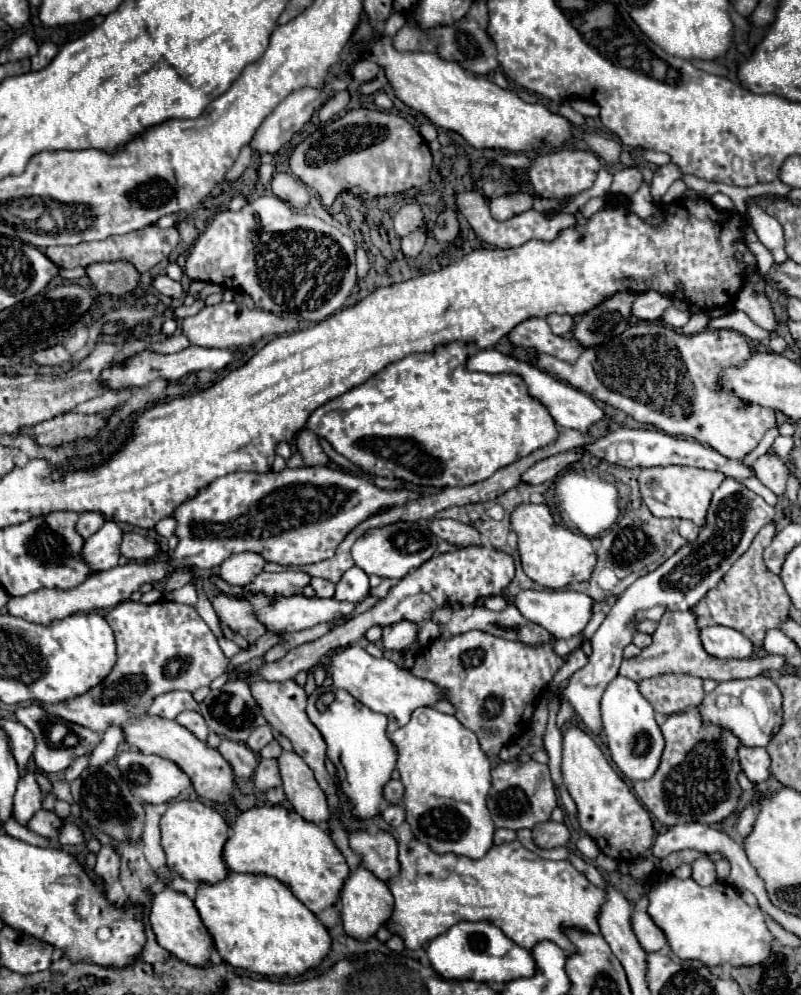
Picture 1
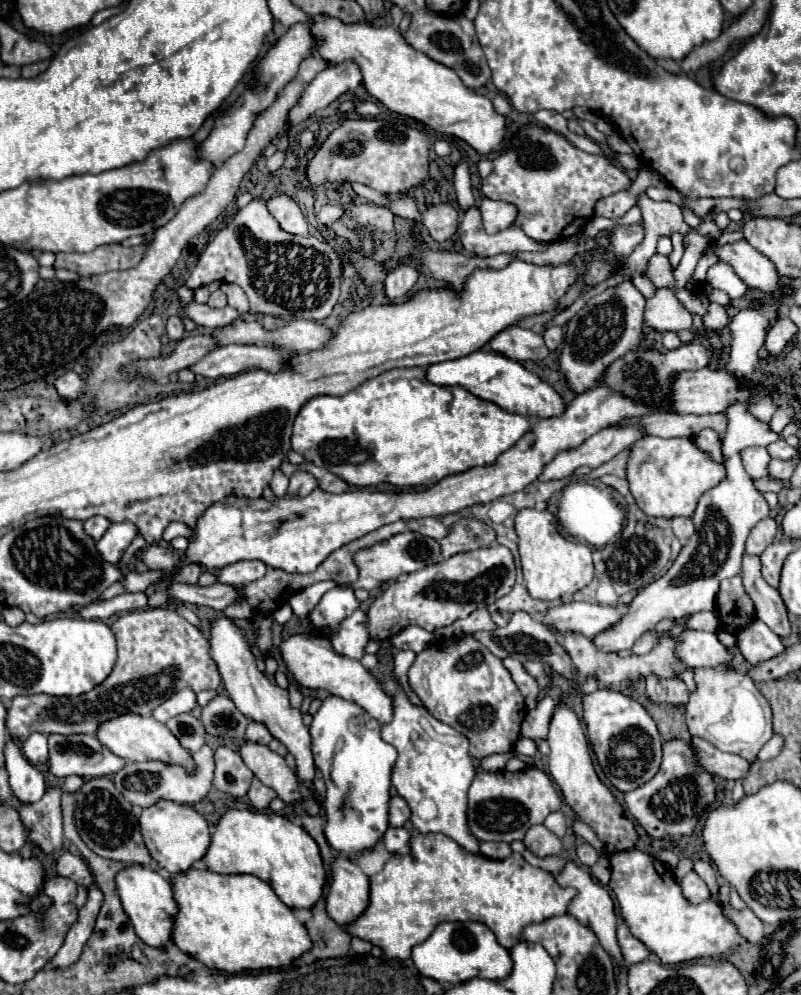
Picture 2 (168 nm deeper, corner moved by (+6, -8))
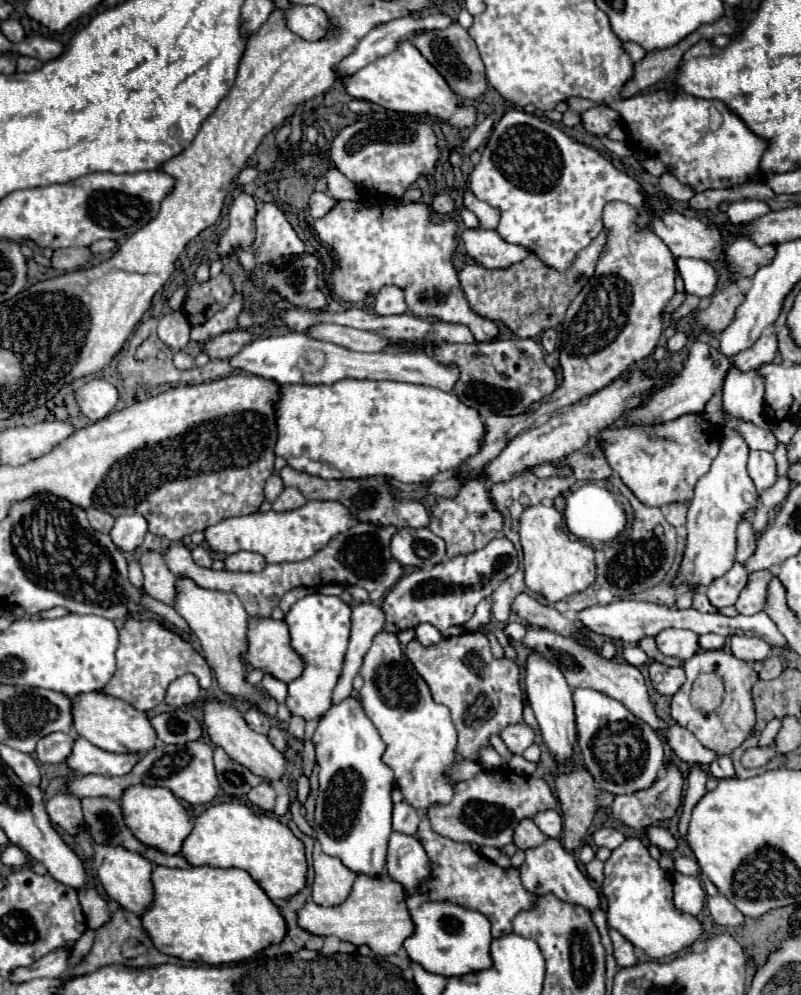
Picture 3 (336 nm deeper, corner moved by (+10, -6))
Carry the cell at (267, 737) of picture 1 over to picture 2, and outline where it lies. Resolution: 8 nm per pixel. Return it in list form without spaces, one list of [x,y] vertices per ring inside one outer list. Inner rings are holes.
[[[250,721],[248,727],[246,727],[246,739],[248,739],[248,741],[254,741],[254,743],[264,743],[264,745],[268,745],[268,743],[272,741],[272,735],[270,735],[270,731],[266,729],[266,725],[256,723],[256,721]]]

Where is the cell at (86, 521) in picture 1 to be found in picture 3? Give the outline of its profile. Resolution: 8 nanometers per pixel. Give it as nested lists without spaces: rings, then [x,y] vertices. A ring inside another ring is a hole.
[[[88,509],[86,513],[88,513],[88,521],[90,521],[92,529],[96,529],[96,531],[100,531],[100,533],[108,533],[108,531],[112,529],[114,519],[108,517],[108,513],[98,511],[98,509]]]

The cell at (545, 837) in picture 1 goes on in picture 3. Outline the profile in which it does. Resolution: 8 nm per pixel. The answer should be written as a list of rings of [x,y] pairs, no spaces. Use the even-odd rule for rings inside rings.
[[[524,819],[520,821],[520,825],[516,827],[516,833],[514,833],[514,843],[518,849],[532,849],[532,847],[538,847],[546,841],[546,835],[534,825],[532,819]]]

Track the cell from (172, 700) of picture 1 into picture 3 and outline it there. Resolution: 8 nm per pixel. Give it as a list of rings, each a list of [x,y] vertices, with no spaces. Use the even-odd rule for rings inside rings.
[[[186,673],[184,677],[178,677],[168,687],[164,703],[170,707],[186,707],[186,705],[192,705],[198,697],[200,697],[200,685],[198,685],[196,677]]]

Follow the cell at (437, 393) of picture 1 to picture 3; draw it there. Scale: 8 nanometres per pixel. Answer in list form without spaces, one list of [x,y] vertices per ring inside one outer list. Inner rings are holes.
[[[342,379],[334,385],[280,385],[276,417],[276,455],[284,457],[290,467],[322,479],[394,477],[402,483],[430,481],[442,471],[456,471],[468,457],[474,457],[486,435],[486,425],[478,411],[464,405],[454,393],[388,379]]]

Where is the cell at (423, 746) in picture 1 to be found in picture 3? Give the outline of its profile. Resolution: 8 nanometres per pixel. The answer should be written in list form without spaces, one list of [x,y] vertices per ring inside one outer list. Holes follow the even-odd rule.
[[[382,631],[374,637],[360,673],[364,677],[364,687],[360,689],[364,713],[386,743],[384,763],[394,771],[394,783],[400,787],[404,801],[418,811],[452,801],[454,781],[450,769],[456,765],[458,733],[448,709],[432,701],[428,685],[402,653],[394,633]]]

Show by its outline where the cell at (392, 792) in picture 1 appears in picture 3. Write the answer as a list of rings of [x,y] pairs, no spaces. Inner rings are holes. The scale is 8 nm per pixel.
[[[400,801],[400,803],[394,805],[394,811],[392,811],[394,831],[414,835],[416,829],[418,829],[418,823],[420,823],[420,815],[412,805],[408,805],[406,801]]]

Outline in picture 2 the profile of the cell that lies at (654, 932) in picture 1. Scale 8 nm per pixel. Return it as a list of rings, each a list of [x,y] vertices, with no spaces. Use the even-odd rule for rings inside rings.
[[[626,923],[618,925],[618,945],[622,951],[622,959],[626,965],[634,965],[640,963],[644,959],[648,959],[650,951],[646,949],[646,945],[642,941],[638,941],[626,927]]]

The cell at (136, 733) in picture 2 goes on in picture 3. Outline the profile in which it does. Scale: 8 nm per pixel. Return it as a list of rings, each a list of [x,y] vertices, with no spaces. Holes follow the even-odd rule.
[[[92,691],[74,697],[74,729],[92,745],[110,753],[134,753],[144,755],[156,745],[156,731],[144,711],[132,709],[126,701],[116,701],[104,693]]]

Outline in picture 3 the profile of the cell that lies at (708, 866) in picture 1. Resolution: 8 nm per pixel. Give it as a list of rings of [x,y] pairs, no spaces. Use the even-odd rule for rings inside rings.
[[[674,873],[672,881],[674,881],[674,905],[676,905],[676,909],[690,913],[690,915],[698,915],[700,909],[704,907],[704,901],[706,901],[702,881],[698,877],[682,875],[682,873]]]

